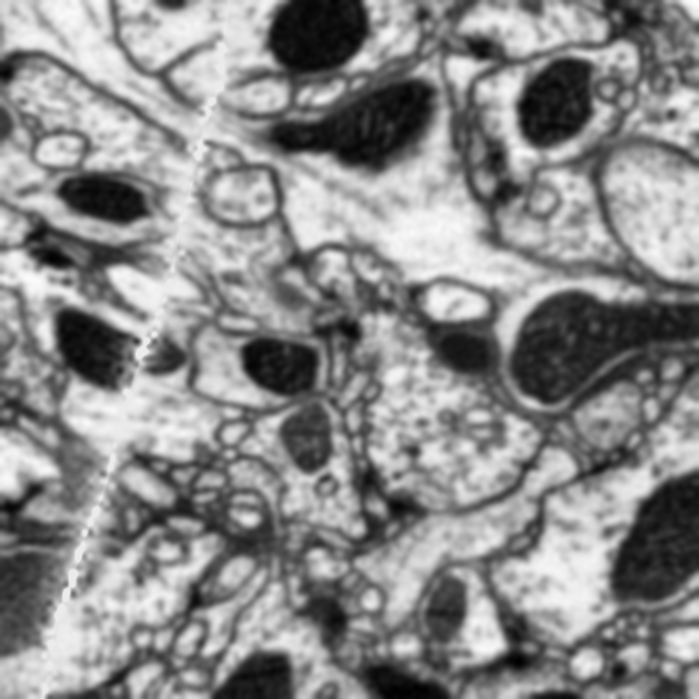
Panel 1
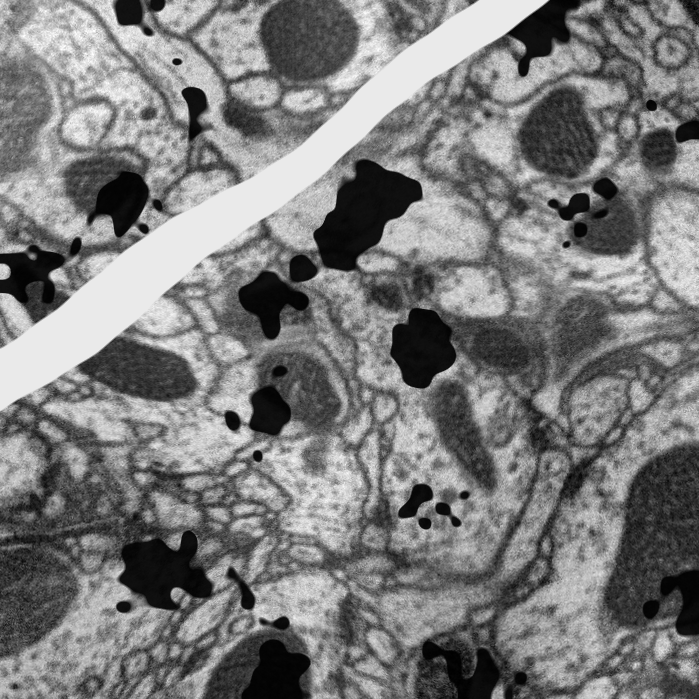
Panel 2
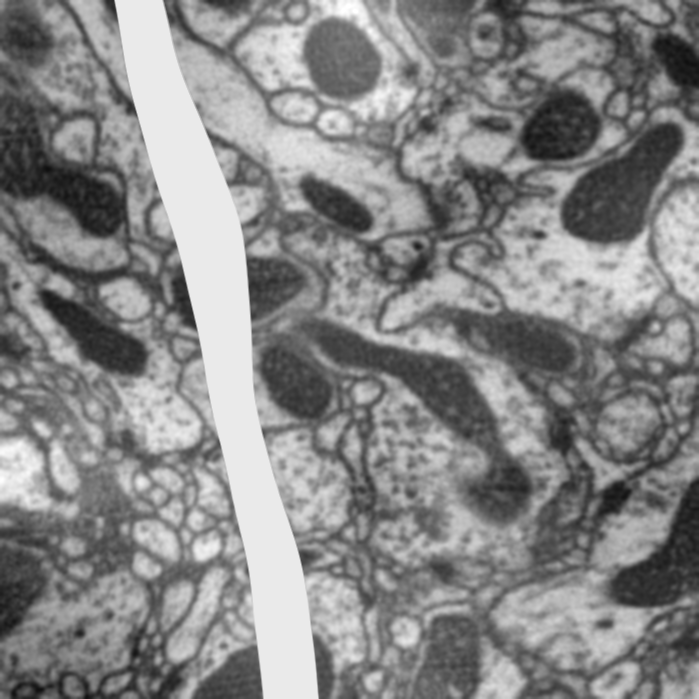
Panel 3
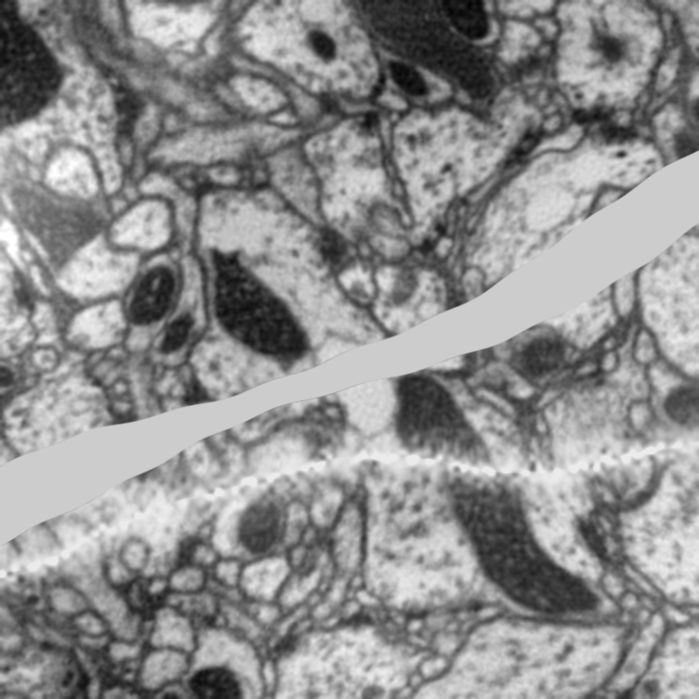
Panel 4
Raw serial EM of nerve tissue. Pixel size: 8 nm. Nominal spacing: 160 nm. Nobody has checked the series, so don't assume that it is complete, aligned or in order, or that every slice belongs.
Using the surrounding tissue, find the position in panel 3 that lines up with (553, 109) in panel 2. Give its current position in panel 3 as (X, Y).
(560, 102)

